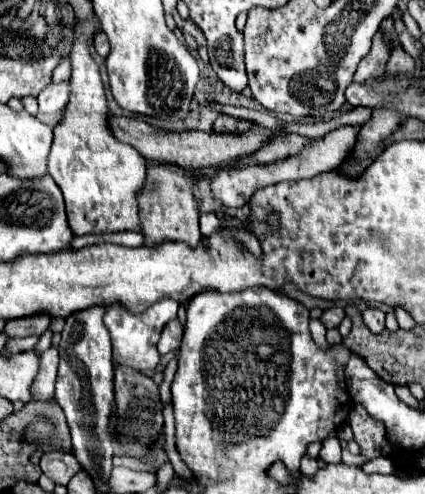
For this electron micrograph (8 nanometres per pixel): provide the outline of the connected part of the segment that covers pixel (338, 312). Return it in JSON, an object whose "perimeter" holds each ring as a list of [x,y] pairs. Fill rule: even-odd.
{"perimeter":[[[334,306],[334,308],[324,310],[324,314],[322,314],[320,320],[324,322],[326,328],[338,328],[338,324],[342,322],[342,318],[344,318],[344,308],[342,306]]]}

